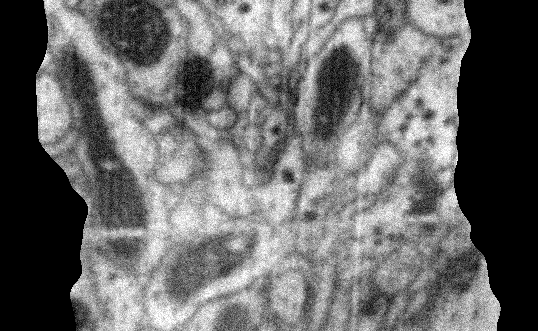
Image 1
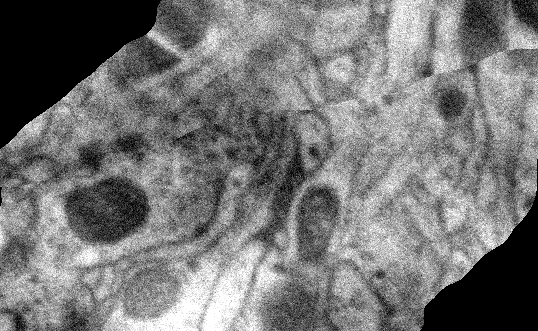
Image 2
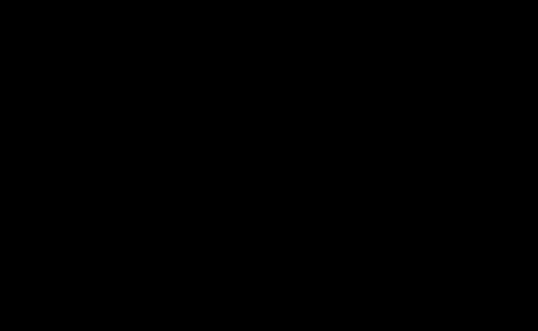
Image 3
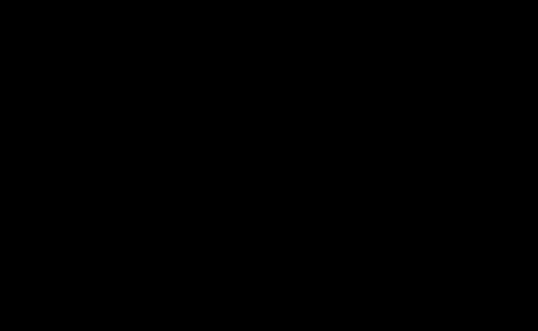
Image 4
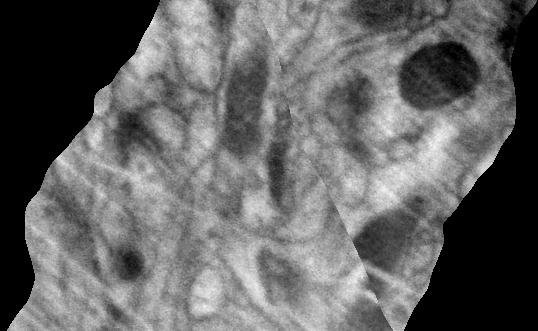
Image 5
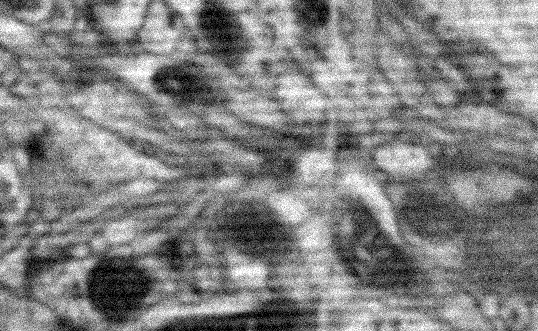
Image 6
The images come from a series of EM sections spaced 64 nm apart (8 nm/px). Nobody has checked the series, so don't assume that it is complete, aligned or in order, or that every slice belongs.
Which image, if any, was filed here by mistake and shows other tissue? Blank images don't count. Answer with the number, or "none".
none

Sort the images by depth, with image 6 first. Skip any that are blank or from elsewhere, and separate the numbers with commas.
6, 1, 5, 2

